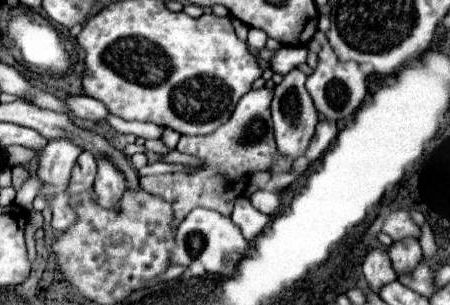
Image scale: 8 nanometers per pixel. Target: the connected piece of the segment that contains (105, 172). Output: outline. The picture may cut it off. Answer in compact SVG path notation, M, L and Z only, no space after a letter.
M105 156L97 158L97 168L99 170L93 184L97 202L103 208L115 208L127 188L127 182L123 180L123 174L119 174L119 168L115 168L115 164L111 164L111 160L107 160Z

